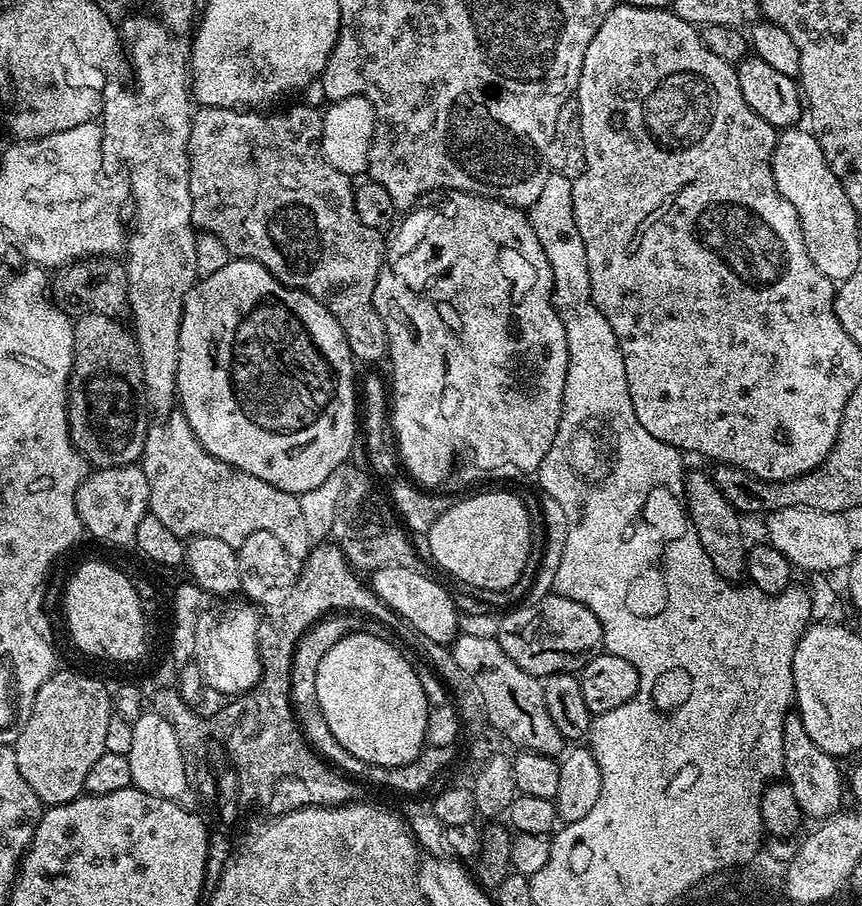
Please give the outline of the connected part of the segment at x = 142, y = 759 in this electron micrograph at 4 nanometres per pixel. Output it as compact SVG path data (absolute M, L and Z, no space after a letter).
M145 710L138 719L132 721L132 729L134 730L134 738L127 755L130 762L132 787L167 800L177 794L187 797L190 785L186 778L182 752L179 749L181 737L177 736L172 720L167 715L159 716L152 710Z

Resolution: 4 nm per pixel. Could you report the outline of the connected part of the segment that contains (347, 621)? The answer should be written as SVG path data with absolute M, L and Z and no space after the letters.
M329 614L317 624L312 624L300 636L300 641L296 643L296 649L292 655L292 669L290 670L290 694L292 695L292 711L296 714L296 723L300 725L300 730L304 734L305 741L329 765L335 766L339 771L347 774L352 769L354 754L330 734L330 726L326 726L326 718L322 714L322 706L318 702L318 666L322 663L322 658L326 658L326 650L334 646L342 638L346 638L350 633L357 631L357 617L352 614Z

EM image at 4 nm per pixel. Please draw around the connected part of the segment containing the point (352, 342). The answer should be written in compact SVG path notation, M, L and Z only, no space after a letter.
M296 104L293 108L282 109L281 112L271 112L265 114L260 110L205 108L203 106L197 107L193 111L190 142L188 143L190 206L192 207L193 225L201 233L208 233L214 238L220 239L222 244L226 246L229 257L258 262L262 266L266 266L266 270L270 270L270 274L274 274L274 278L278 278L278 282L282 282L287 288L297 288L310 294L318 302L322 302L322 306L326 306L326 310L334 316L338 326L342 326L344 337L348 340L353 357L357 361L363 362L365 360L368 364L376 364L379 360L383 361L388 354L388 335L386 334L386 326L382 326L375 308L372 307L372 299L380 268L384 265L385 237L377 229L366 226L362 222L362 218L358 218L353 177L347 176L341 170L336 170L334 166L330 166L330 162L323 156L323 151L320 148L323 136L321 109L311 108L308 104Z

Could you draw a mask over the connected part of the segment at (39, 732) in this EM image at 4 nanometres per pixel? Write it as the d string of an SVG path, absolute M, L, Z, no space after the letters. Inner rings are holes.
M57 670L38 690L28 715L28 721L20 727L14 745L14 758L18 762L18 774L26 778L26 786L34 790L41 805L69 804L84 792L86 773L94 766L97 758L102 758L106 746L106 725L114 715L110 688L100 680L87 676L84 672L63 672Z

